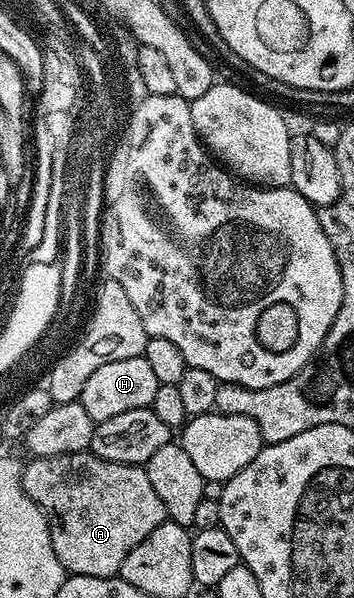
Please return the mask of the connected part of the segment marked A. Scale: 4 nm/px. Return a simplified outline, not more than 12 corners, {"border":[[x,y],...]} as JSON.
{"border":[[30,457],[21,487],[70,575],[120,575],[167,521],[141,466]]}

